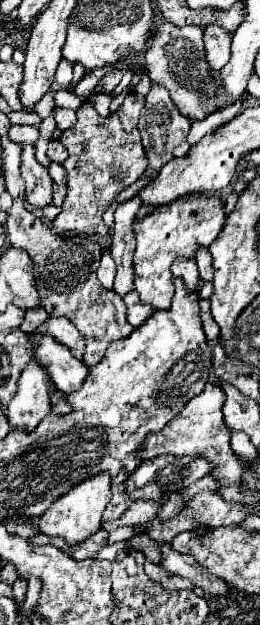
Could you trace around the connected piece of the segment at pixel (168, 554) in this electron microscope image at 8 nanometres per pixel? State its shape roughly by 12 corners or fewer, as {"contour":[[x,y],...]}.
{"contour":[[162,546],[162,566],[212,596],[228,584],[206,572],[190,554]]}

